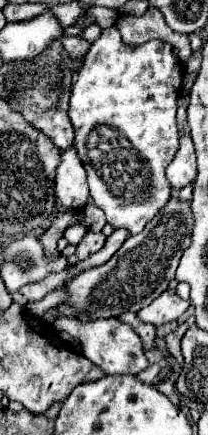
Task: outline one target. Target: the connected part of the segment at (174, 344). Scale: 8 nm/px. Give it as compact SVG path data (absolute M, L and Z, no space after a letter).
M181 324L177 330L173 330L173 332L169 332L169 334L165 336L167 350L173 354L173 358L177 360L177 364L183 362L183 356L181 356L181 338L183 338L183 334L185 334L187 328L189 328L187 324Z

